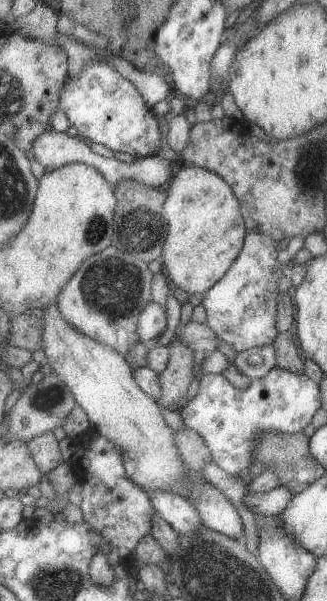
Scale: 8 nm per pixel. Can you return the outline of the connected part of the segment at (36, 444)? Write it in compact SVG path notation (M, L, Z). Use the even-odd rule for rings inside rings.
M53 431L31 438L27 443L27 448L29 448L35 464L43 475L59 467L63 462L61 450L59 449L59 441L57 441Z

